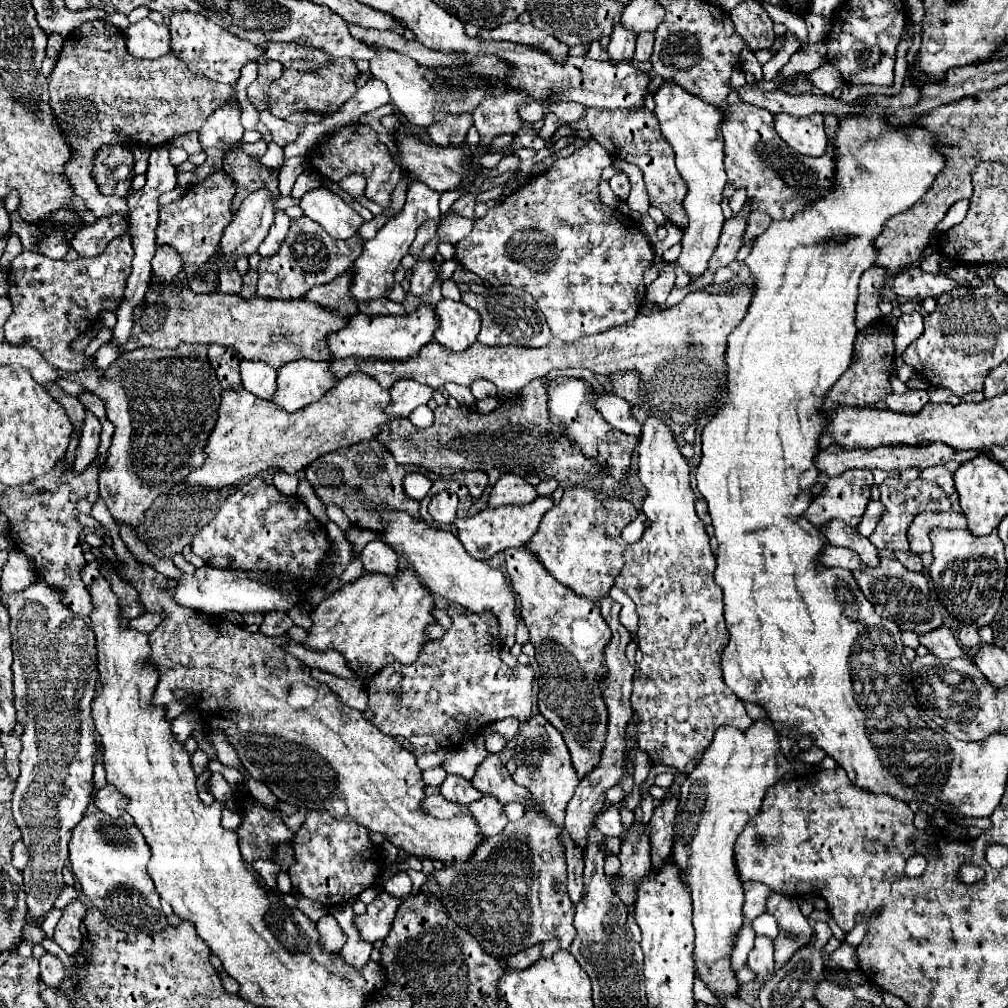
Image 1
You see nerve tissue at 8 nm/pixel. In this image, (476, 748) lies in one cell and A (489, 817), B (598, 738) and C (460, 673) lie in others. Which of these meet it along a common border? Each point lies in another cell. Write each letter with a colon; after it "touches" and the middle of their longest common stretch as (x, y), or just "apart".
A: apart
B: apart
C: touches (468, 740)

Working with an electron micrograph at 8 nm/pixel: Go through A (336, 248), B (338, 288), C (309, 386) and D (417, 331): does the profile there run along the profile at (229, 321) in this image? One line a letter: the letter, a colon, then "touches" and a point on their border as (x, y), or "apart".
A: touches (279, 298)
B: touches (327, 307)
C: touches (303, 358)
D: touches (331, 333)

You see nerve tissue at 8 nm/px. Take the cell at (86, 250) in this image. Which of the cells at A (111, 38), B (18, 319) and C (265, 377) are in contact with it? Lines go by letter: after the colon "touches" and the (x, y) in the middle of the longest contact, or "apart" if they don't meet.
A: touches (113, 214)
B: touches (105, 247)
C: apart

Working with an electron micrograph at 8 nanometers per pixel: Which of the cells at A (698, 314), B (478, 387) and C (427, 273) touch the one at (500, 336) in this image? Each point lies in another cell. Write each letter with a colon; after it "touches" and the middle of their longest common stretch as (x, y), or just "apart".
A: touches (507, 345)
B: apart
C: apart

